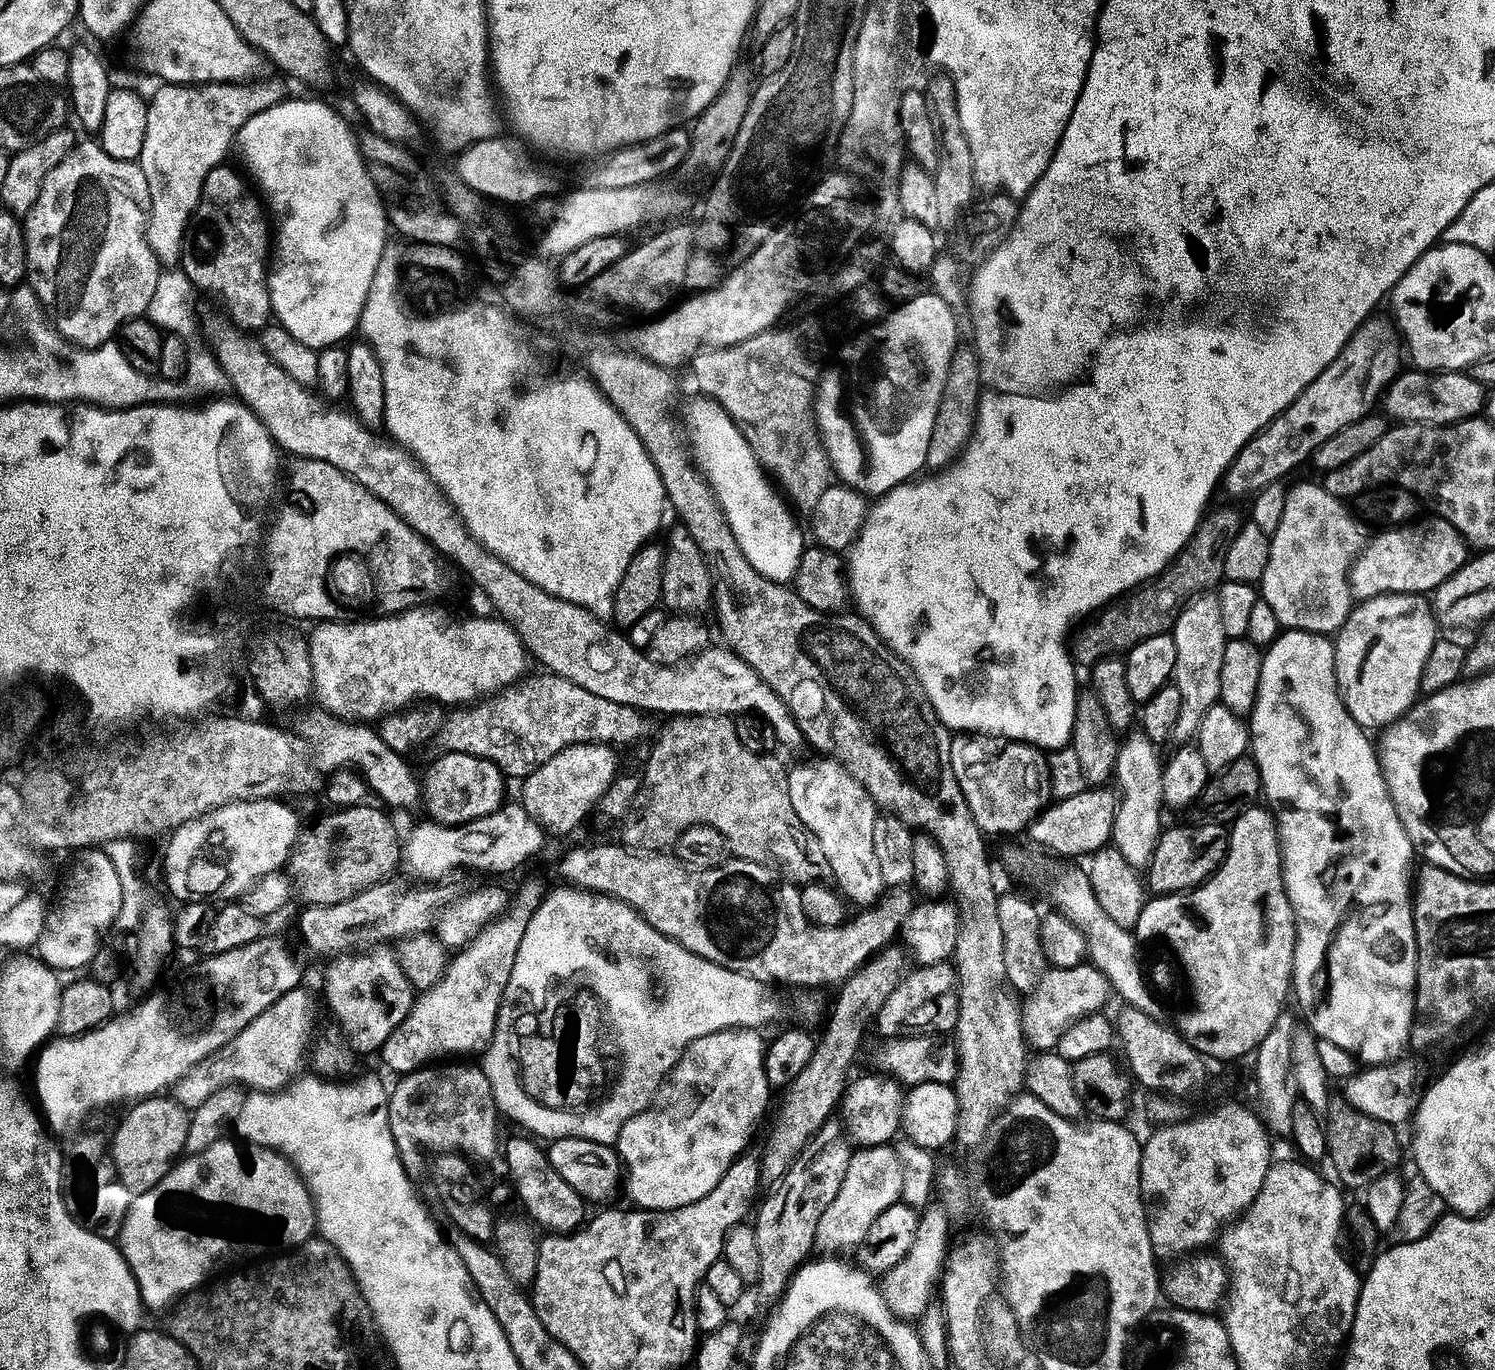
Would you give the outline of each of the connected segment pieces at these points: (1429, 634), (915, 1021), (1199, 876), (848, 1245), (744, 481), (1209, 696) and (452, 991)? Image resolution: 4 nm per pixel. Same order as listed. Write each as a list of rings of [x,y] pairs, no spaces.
[[[1427,595],[1379,596],[1357,603],[1353,607],[1350,618],[1334,636],[1336,681],[1346,710],[1354,718],[1354,722],[1358,722],[1360,728],[1387,730],[1416,707],[1422,696],[1422,666],[1426,666],[1426,658],[1430,658],[1430,650],[1434,650],[1437,639],[1438,621]]]
[[[942,962],[937,965],[923,966],[917,967],[916,972],[912,973],[912,971],[902,980],[895,988],[894,994],[887,999],[886,1004],[883,1006],[882,1010],[879,1012],[876,1019],[876,1027],[878,1026],[879,1032],[884,1036],[883,1039],[903,1039],[906,1036],[936,1036],[936,1035],[947,1035],[953,1033],[957,1026],[957,1020],[960,1017],[960,976],[958,971],[956,971],[956,967],[953,963],[950,962]]]
[[[1196,822],[1193,828],[1164,830],[1146,871],[1146,888],[1153,897],[1182,896],[1201,888],[1216,873],[1228,856],[1230,832],[1223,824]]]
[[[887,1145],[855,1151],[838,1197],[818,1224],[816,1248],[824,1254],[844,1254],[840,1252],[856,1250],[876,1220],[888,1208],[901,1203],[903,1188],[902,1164],[895,1147]]]
[[[699,399],[689,402],[684,422],[682,418],[694,463],[714,490],[730,522],[730,530],[734,530],[734,538],[738,538],[738,546],[742,546],[746,558],[750,558],[754,570],[776,584],[791,585],[806,547],[804,536],[792,517],[793,509],[774,487],[754,450],[750,450],[746,438],[726,410],[719,408],[713,400]]]
[[[1205,594],[1187,604],[1176,620],[1174,635],[1178,646],[1178,666],[1174,682],[1182,693],[1182,714],[1178,717],[1178,726],[1174,726],[1171,743],[1183,746],[1191,745],[1199,737],[1202,718],[1206,718],[1213,706],[1220,703],[1222,662],[1226,658],[1229,639],[1226,626],[1222,626],[1219,595]]]
[[[528,881],[517,896],[515,893],[507,913],[451,959],[437,986],[417,997],[406,1022],[390,1036],[380,1051],[380,1058],[396,1072],[395,1075],[417,1072],[421,1066],[435,1063],[435,1058],[442,1057],[444,1053],[460,1058],[462,1054],[487,1051],[496,1033],[501,1002],[513,977],[522,940],[547,893],[547,887],[544,888],[538,881]]]

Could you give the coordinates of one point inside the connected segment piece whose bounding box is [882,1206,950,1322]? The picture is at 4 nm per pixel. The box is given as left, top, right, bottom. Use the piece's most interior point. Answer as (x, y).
(909, 1288)

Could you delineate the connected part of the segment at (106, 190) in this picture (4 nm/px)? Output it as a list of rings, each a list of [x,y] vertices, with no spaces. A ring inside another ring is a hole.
[[[77,143],[71,154],[62,161],[58,170],[46,178],[46,186],[42,186],[42,198],[38,198],[38,206],[26,217],[24,233],[28,243],[28,280],[36,278],[36,297],[40,299],[40,305],[47,312],[57,332],[79,348],[101,348],[104,344],[111,344],[117,339],[118,333],[125,324],[132,320],[141,319],[147,313],[150,302],[161,291],[160,271],[162,265],[148,241],[148,212],[152,208],[150,202],[150,186],[146,182],[146,174],[140,168],[139,163],[130,161],[116,161],[99,143]]]

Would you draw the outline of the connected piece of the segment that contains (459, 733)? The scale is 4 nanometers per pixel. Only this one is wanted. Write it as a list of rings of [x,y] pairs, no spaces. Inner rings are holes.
[[[543,674],[525,678],[503,692],[497,692],[477,703],[475,706],[456,710],[452,717],[438,728],[441,753],[457,752],[470,754],[483,760],[489,760],[498,766],[505,777],[512,776],[517,782],[523,782],[533,776],[554,754],[562,754],[570,746],[579,744],[606,744],[621,746],[620,744],[636,744],[648,730],[645,713],[638,708],[622,706],[618,702],[606,702],[606,698],[598,698],[598,694],[590,694],[590,690],[582,690],[574,682],[561,676]]]

